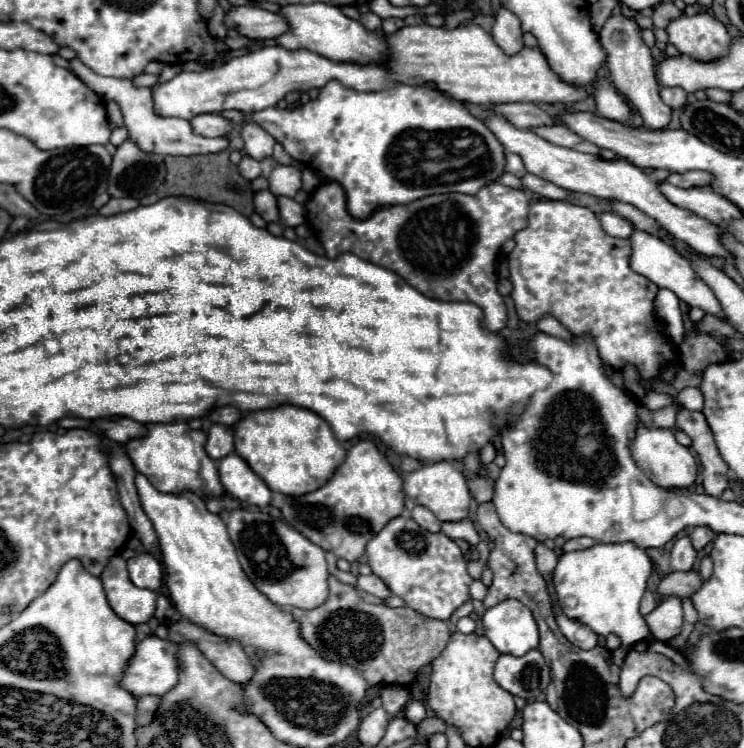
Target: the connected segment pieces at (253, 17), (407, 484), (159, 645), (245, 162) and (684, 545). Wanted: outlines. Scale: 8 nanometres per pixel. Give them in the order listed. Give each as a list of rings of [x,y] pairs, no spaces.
[[[232,6],[224,22],[252,40],[274,40],[290,30],[284,16],[254,6]]]
[[[442,460],[436,464],[422,464],[418,470],[410,472],[404,478],[404,492],[420,506],[426,506],[428,510],[434,512],[434,516],[440,522],[458,522],[468,518],[468,508],[470,508],[470,490],[466,486],[466,478],[460,472],[460,468],[454,462]]]
[[[146,636],[126,668],[122,688],[128,688],[134,696],[164,696],[174,688],[178,680],[178,646],[158,636]]]
[[[242,156],[240,164],[238,164],[238,170],[240,170],[240,174],[242,174],[246,180],[254,180],[254,178],[258,178],[258,176],[262,174],[260,162],[258,162],[258,160],[252,160],[250,156]]]
[[[688,536],[678,538],[674,542],[674,546],[672,546],[672,552],[670,552],[670,566],[672,566],[672,570],[678,570],[678,572],[692,570],[694,560],[696,560],[696,550],[690,544],[690,538]]]

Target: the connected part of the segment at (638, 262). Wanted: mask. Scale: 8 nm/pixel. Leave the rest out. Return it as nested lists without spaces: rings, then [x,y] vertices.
[[[636,230],[632,236],[632,258],[630,258],[630,266],[646,276],[648,280],[652,280],[658,288],[668,288],[672,290],[682,302],[686,302],[688,306],[696,306],[700,310],[704,310],[706,314],[712,314],[716,318],[722,318],[726,320],[724,312],[722,312],[722,306],[718,302],[718,298],[714,296],[712,288],[708,284],[704,284],[704,280],[696,274],[696,270],[692,268],[690,260],[684,258],[672,244],[668,244],[666,240],[654,236],[654,234],[648,234],[648,232],[642,232],[642,230]]]

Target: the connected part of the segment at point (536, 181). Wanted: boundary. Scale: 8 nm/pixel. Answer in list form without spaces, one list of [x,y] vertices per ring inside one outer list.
[[[526,174],[522,178],[524,186],[530,190],[530,192],[536,192],[540,194],[542,198],[548,198],[548,200],[566,200],[568,198],[568,190],[544,180],[544,178],[538,178],[534,174]]]

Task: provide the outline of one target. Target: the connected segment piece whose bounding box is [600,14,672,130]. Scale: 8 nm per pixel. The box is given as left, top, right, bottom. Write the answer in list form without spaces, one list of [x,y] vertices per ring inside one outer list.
[[[612,14],[600,30],[600,44],[606,52],[606,68],[610,72],[610,82],[614,84],[614,88],[642,116],[646,128],[662,130],[672,120],[672,108],[666,106],[658,94],[660,86],[656,84],[656,76],[652,76],[654,58],[640,32],[640,26],[632,18],[626,18],[624,14]]]

